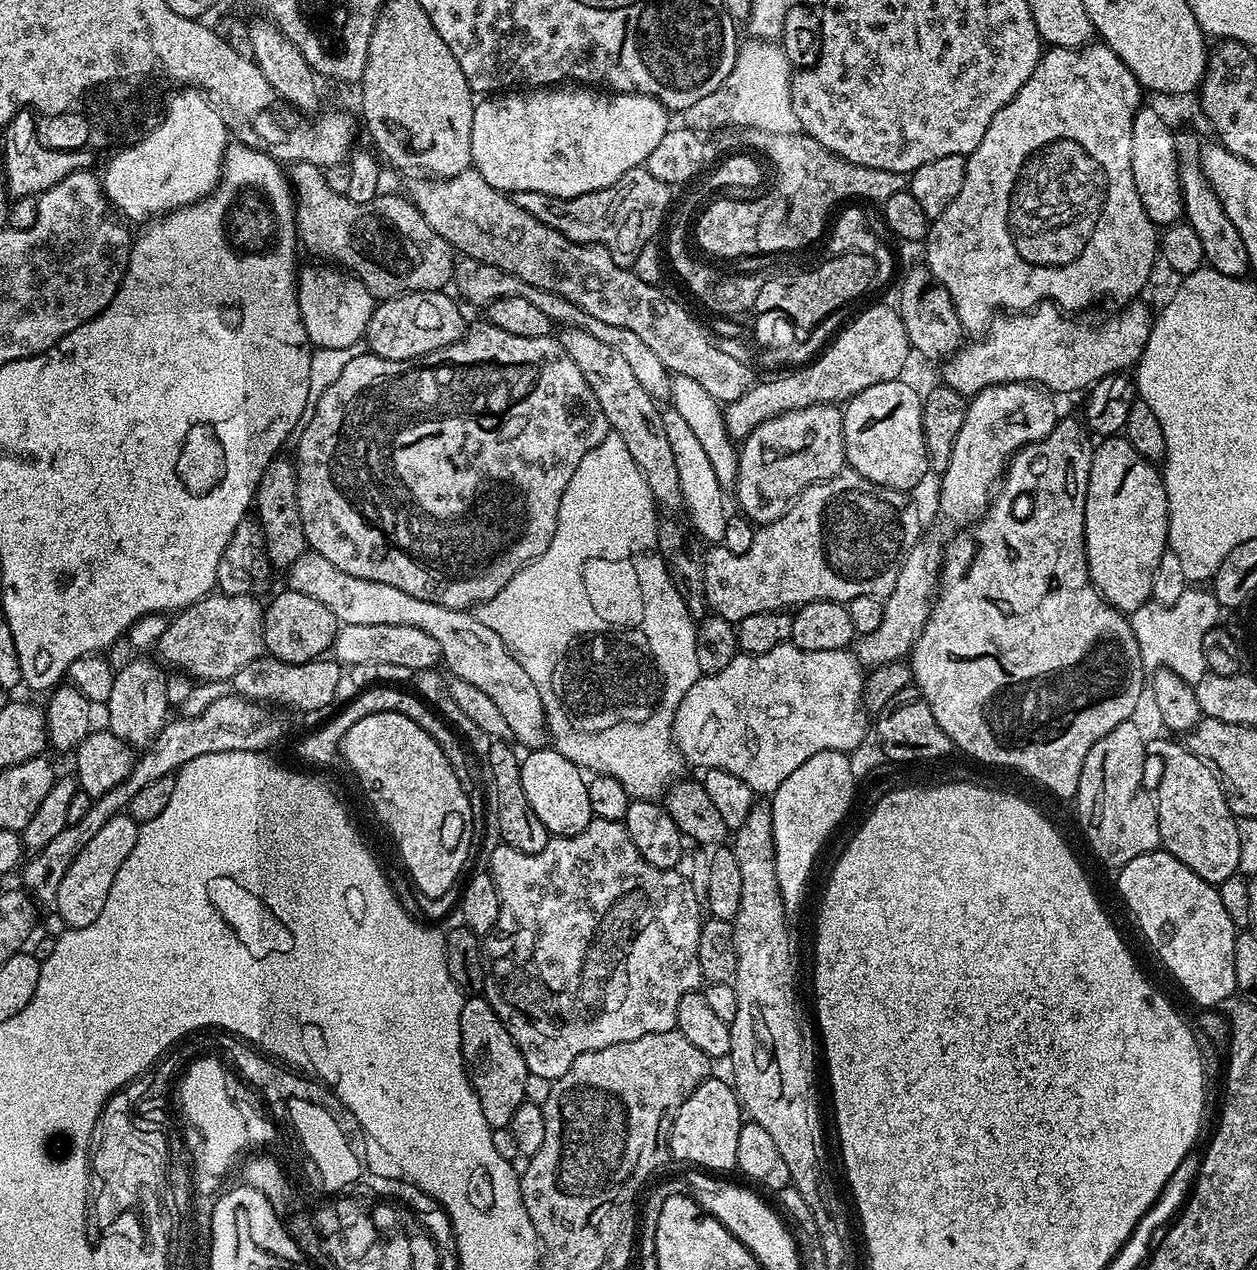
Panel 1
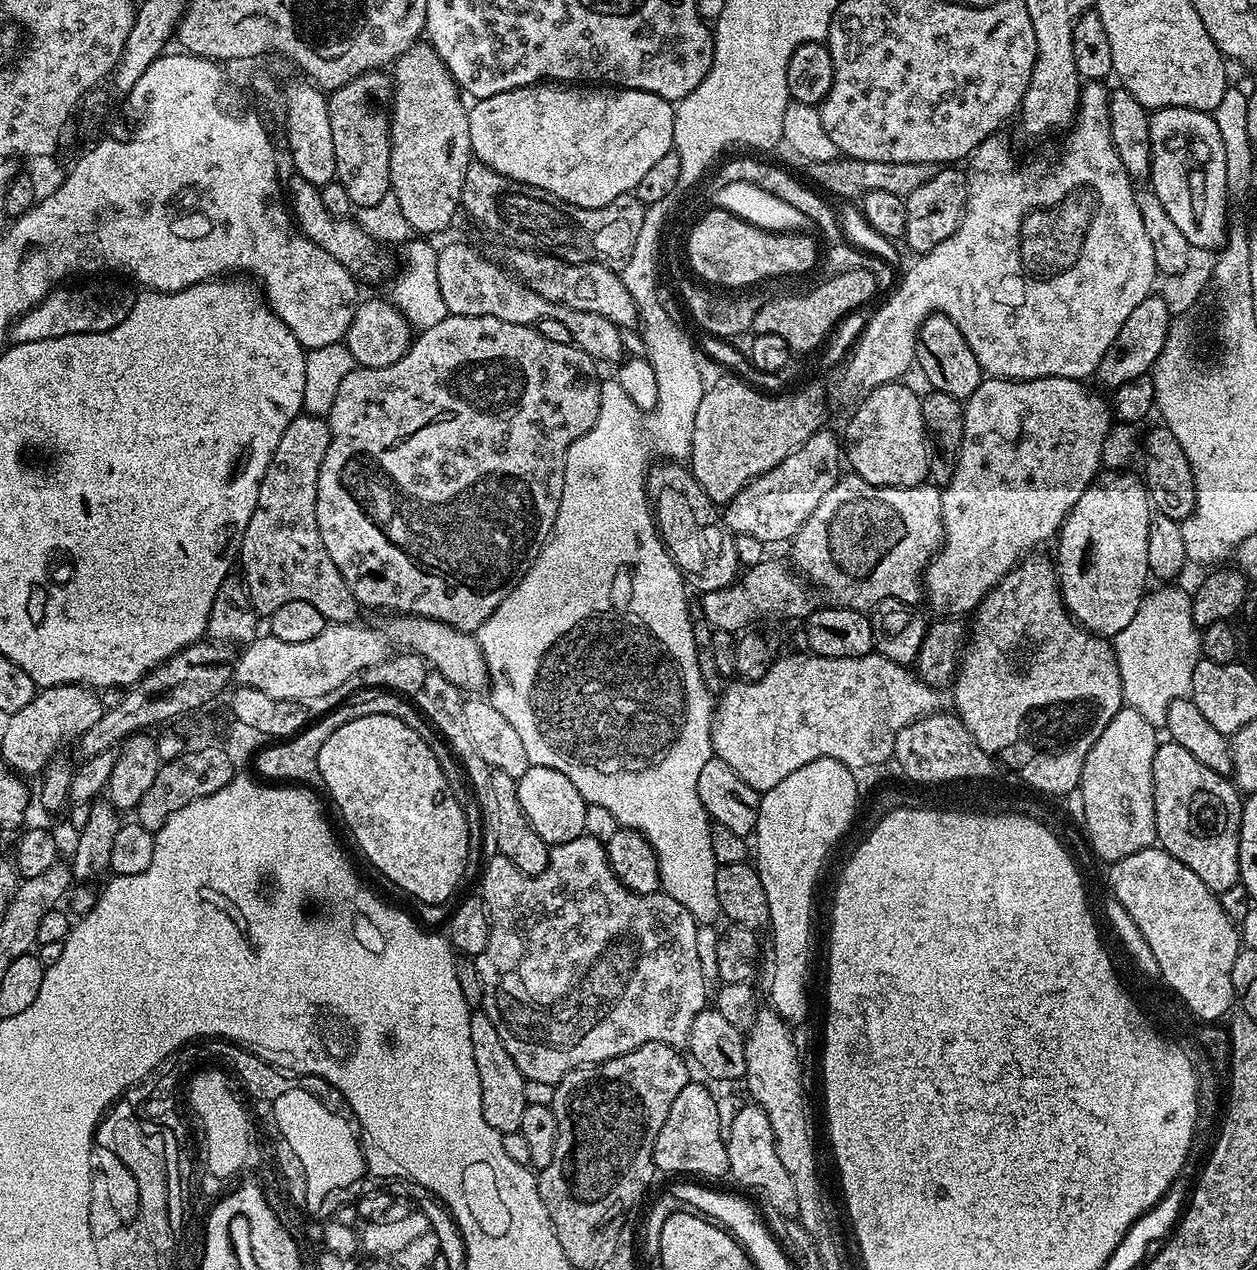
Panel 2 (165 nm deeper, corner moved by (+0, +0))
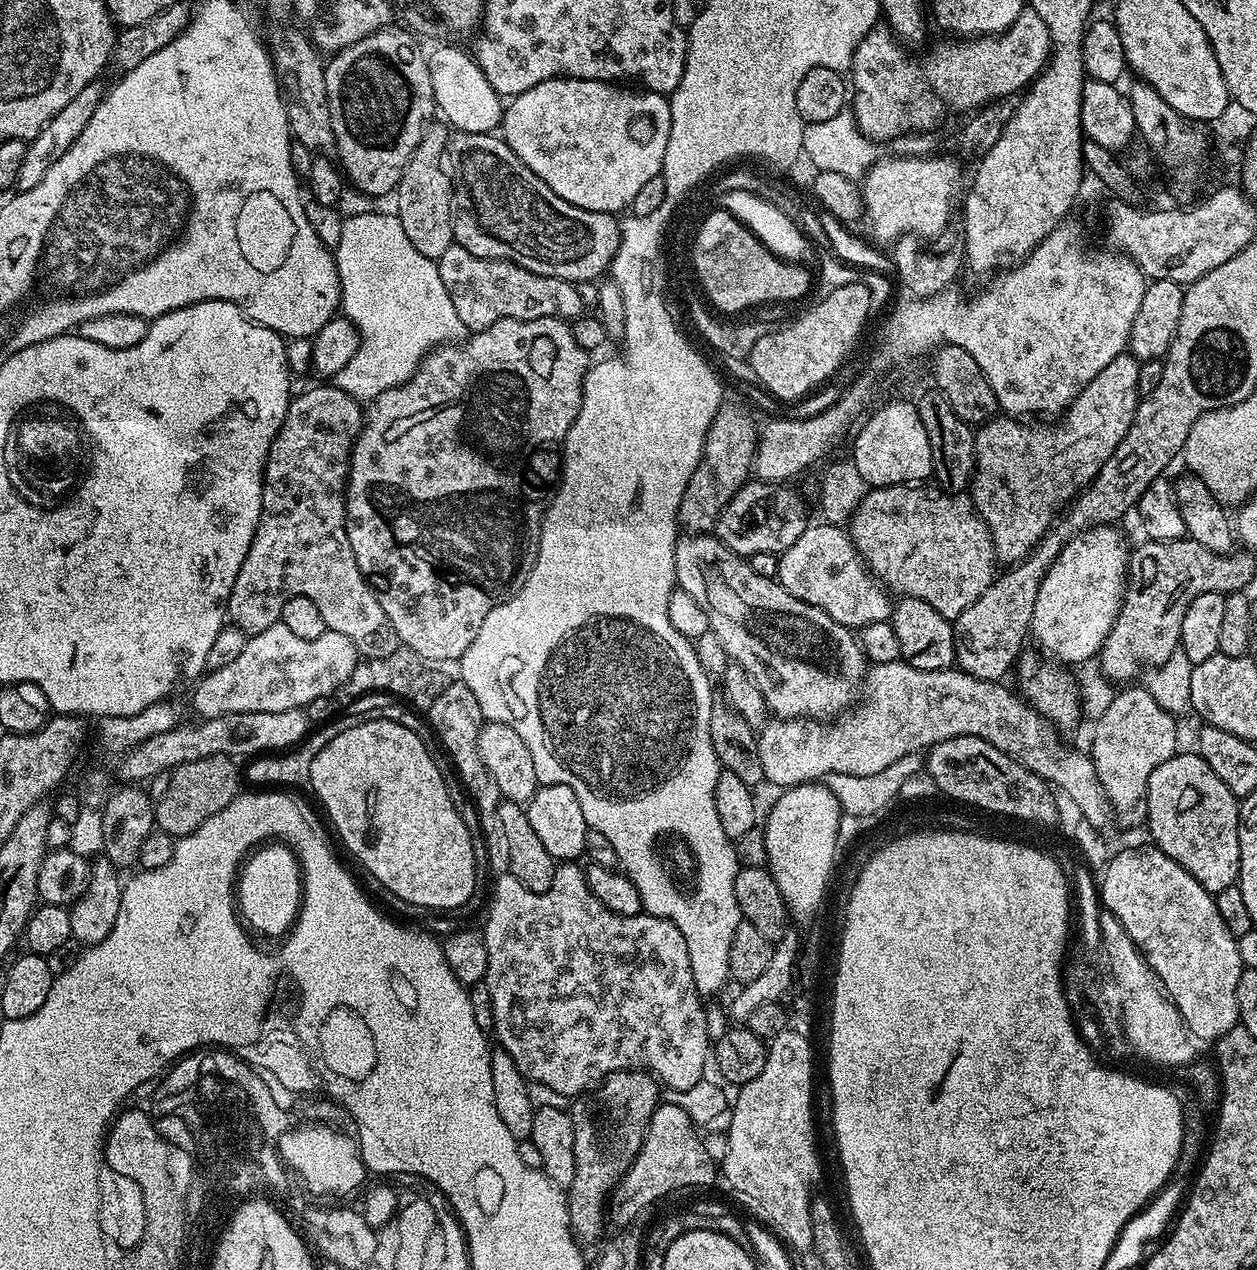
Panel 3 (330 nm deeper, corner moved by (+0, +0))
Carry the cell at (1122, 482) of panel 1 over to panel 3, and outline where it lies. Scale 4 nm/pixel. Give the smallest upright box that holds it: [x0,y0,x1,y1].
[1030,526,1129,666]

